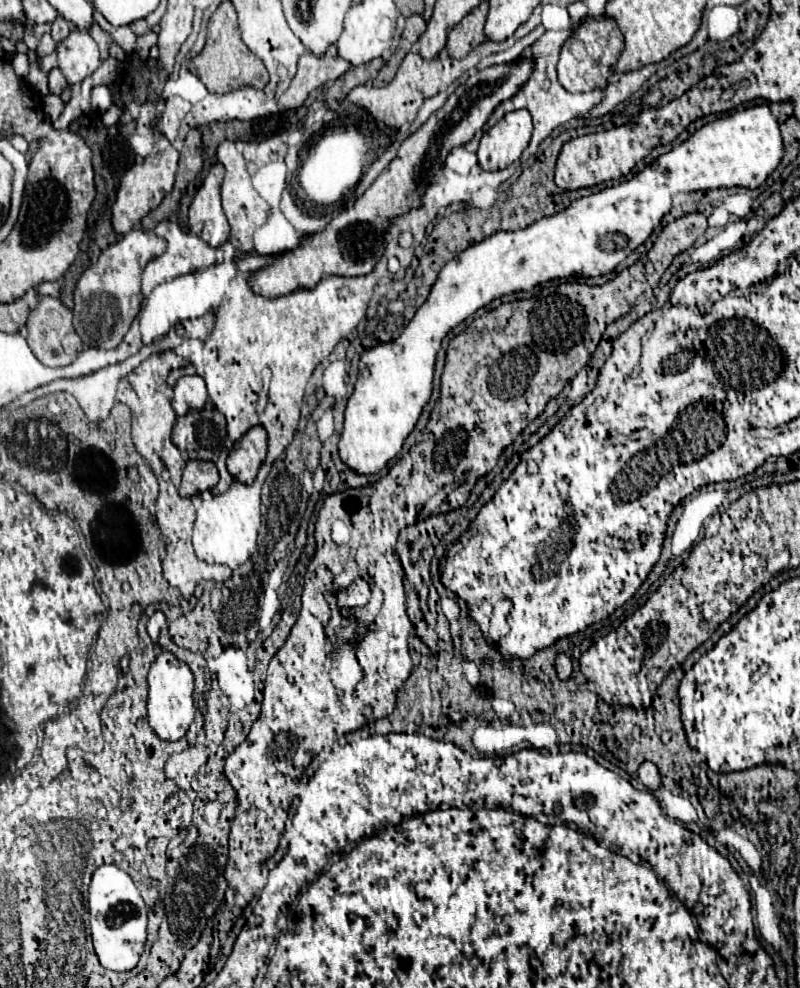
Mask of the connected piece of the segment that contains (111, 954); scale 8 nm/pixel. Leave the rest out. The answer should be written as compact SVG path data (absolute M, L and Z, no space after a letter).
M115 864L99 866L89 884L89 914L93 946L101 966L117 972L135 968L147 940L147 908L131 876Z

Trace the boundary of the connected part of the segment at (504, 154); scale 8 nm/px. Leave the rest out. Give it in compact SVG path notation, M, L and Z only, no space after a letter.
M515 110L505 114L495 126L491 126L479 144L477 156L483 170L503 170L527 148L531 140L531 114L529 110Z

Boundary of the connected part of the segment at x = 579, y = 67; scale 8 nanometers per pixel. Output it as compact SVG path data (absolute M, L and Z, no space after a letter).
M587 16L577 28L573 28L571 36L561 48L557 64L561 86L569 92L589 92L593 88L605 88L607 78L611 76L611 60L617 62L623 48L623 34L615 20L611 20L611 16Z

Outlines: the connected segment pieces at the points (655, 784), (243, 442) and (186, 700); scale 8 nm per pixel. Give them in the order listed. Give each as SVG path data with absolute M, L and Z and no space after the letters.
M649 760L641 762L637 768L637 778L649 788L649 790L657 790L661 786L661 774L657 770L657 766Z
M253 426L241 436L235 448L229 452L227 470L243 484L251 484L259 466L267 456L267 432L263 426Z
M159 652L157 660L153 662L149 676L149 698L147 698L147 722L153 732L161 740L181 740L195 718L195 700L193 700L193 672L181 660L177 660L171 652Z

